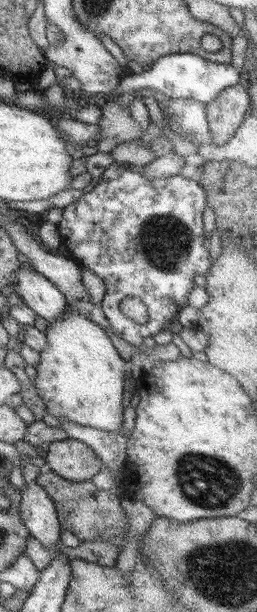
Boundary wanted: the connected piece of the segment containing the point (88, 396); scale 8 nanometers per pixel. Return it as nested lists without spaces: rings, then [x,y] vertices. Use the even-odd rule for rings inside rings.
[[[69,304],[60,319],[48,324],[44,334],[46,334],[46,348],[40,351],[39,363],[35,367],[36,377],[31,380],[46,404],[46,411],[60,422],[62,417],[65,421],[72,421],[77,425],[120,434],[124,420],[122,408],[124,374],[129,370],[129,366],[128,362],[118,354],[106,331]]]

